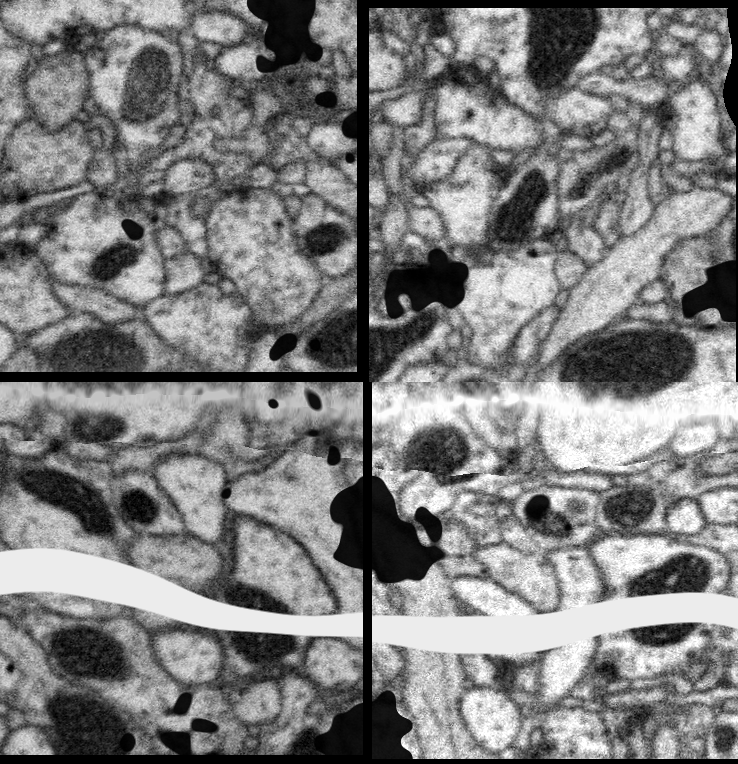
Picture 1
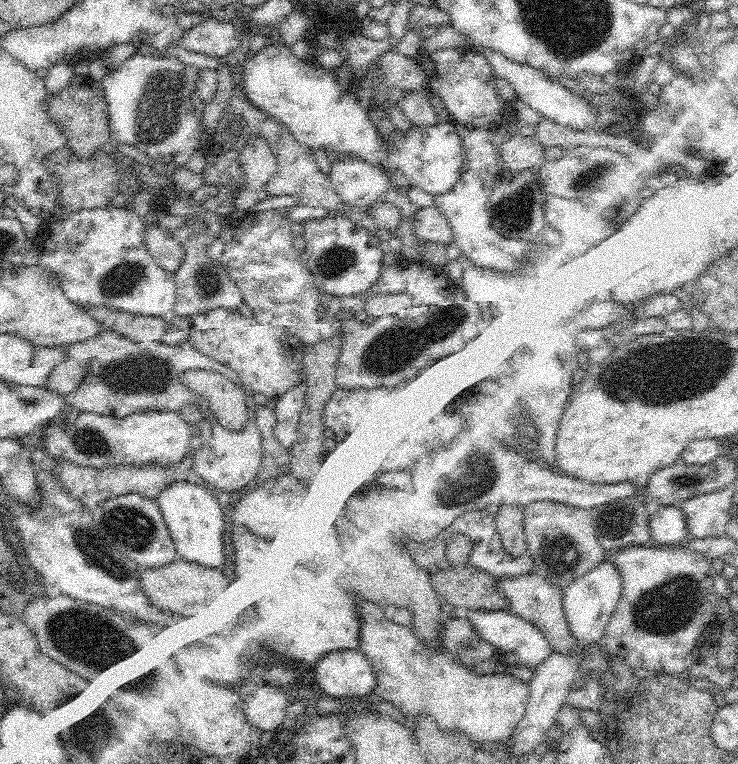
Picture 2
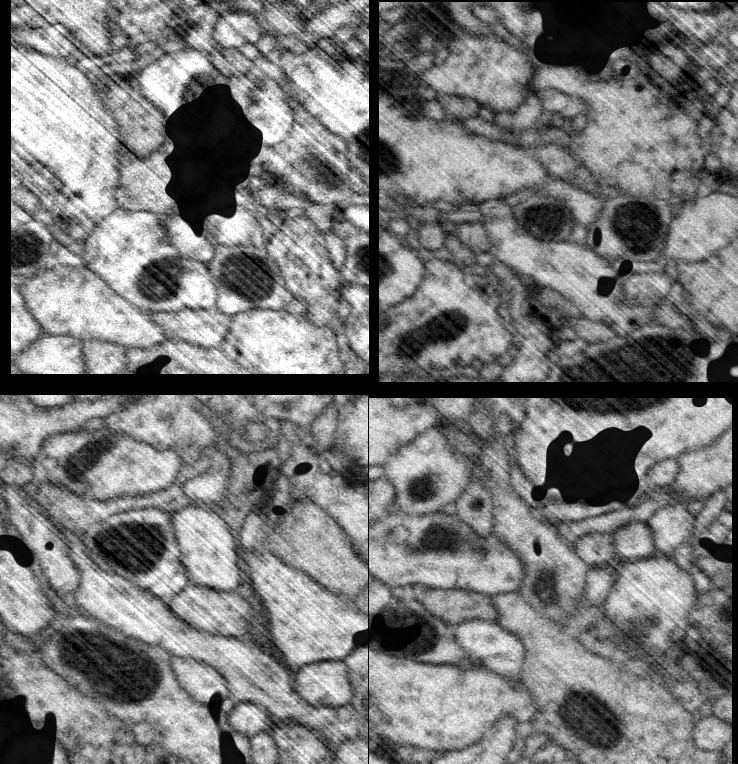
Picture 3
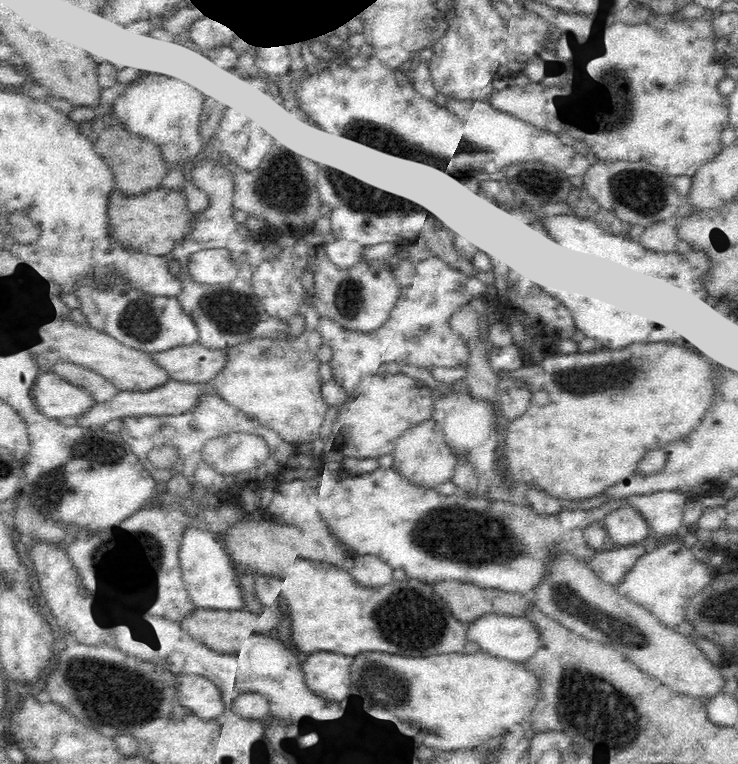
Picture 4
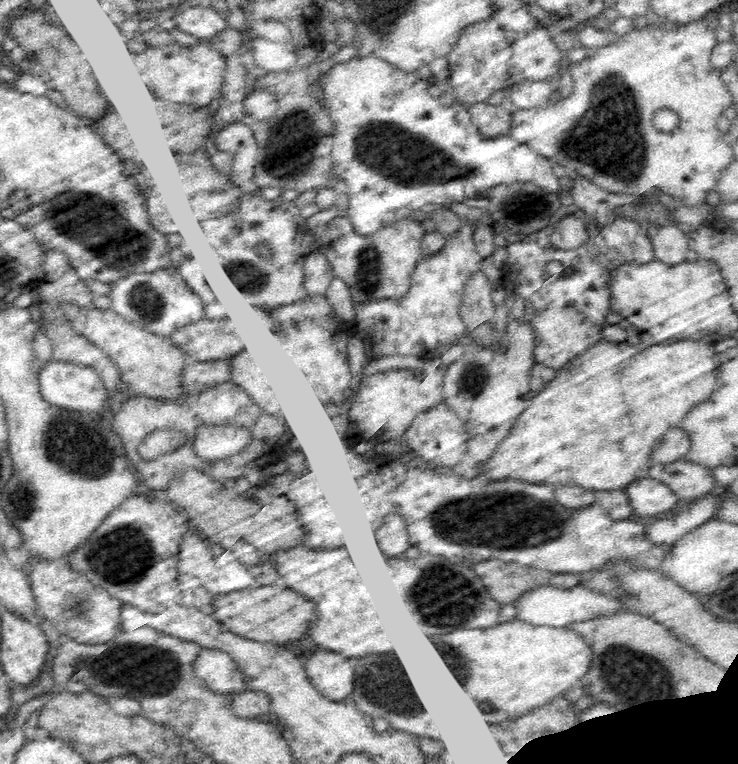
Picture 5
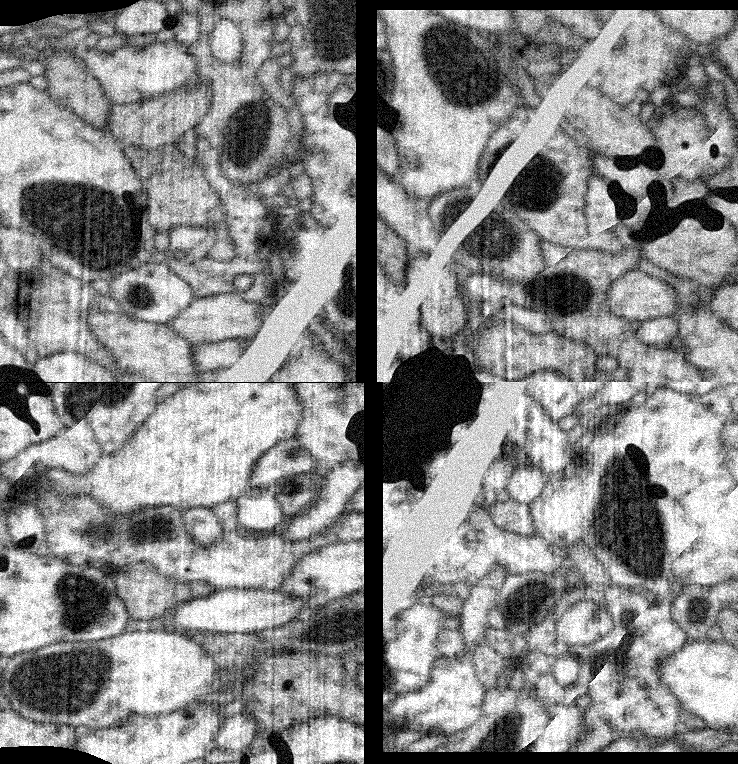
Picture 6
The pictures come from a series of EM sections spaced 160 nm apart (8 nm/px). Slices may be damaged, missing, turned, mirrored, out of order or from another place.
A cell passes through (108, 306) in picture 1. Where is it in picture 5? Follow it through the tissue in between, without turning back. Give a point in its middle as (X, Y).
(210, 339)

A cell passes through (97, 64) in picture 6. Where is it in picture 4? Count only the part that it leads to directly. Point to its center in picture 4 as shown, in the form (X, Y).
(168, 108)

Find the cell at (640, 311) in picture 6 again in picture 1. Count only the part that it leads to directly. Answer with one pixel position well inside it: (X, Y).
(192, 659)

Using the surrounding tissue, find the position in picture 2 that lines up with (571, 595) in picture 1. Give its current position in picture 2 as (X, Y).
(569, 620)

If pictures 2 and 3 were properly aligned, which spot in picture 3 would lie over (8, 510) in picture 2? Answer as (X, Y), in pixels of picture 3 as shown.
(6, 527)

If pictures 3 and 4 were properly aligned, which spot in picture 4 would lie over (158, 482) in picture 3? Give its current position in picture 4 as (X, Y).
(150, 494)

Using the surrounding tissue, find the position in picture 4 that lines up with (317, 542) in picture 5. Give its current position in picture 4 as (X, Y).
(321, 546)

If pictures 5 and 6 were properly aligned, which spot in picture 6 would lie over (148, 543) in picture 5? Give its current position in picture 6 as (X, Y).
(551, 169)

